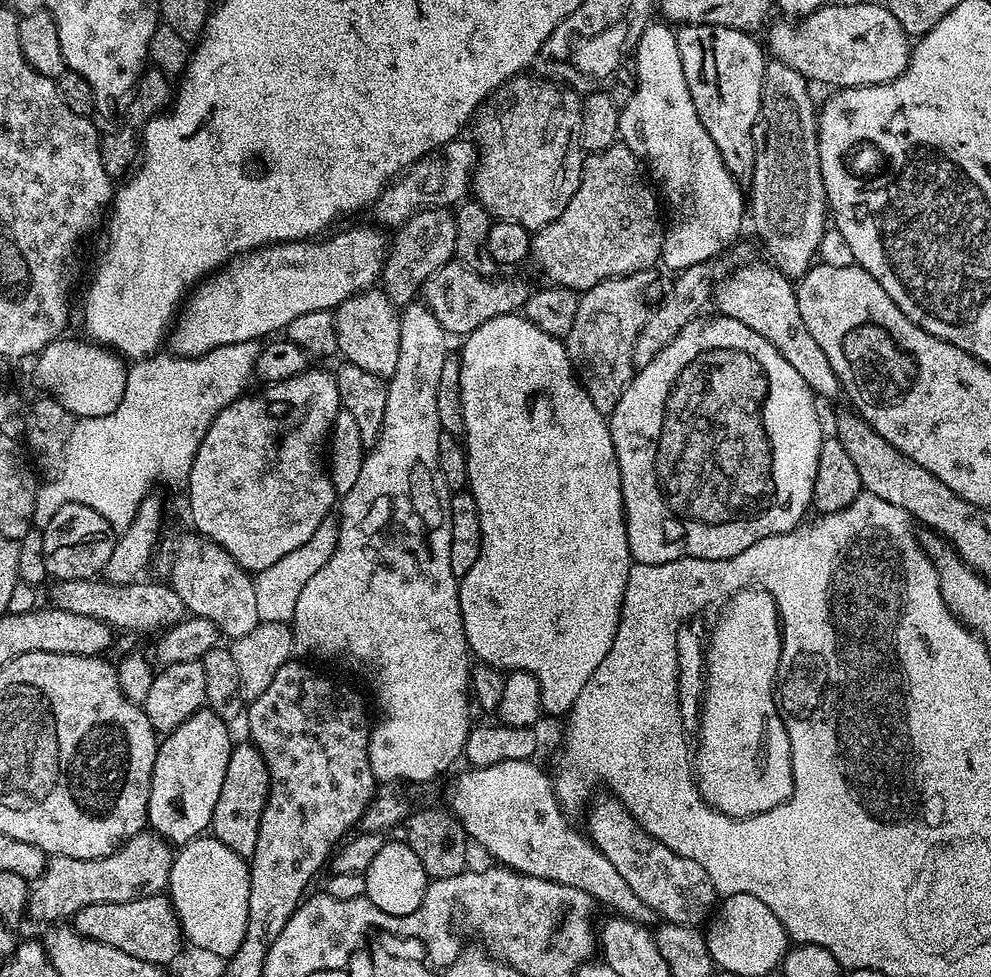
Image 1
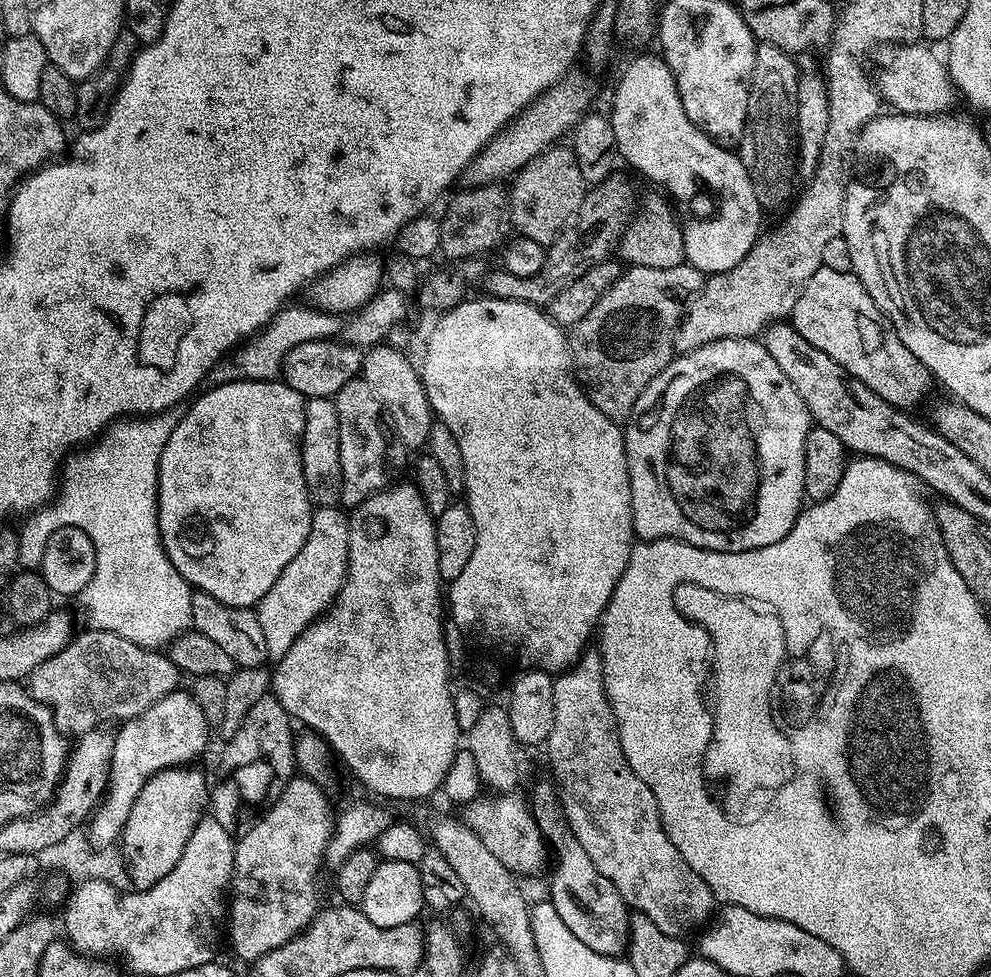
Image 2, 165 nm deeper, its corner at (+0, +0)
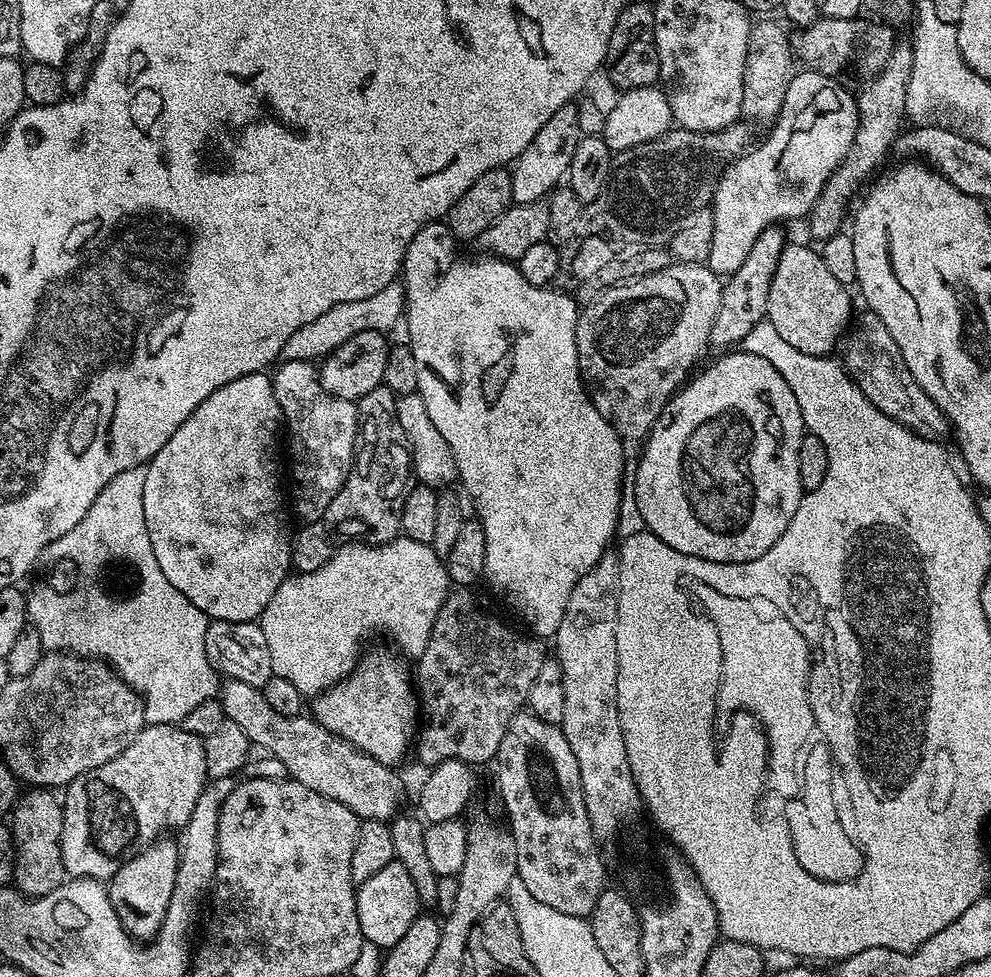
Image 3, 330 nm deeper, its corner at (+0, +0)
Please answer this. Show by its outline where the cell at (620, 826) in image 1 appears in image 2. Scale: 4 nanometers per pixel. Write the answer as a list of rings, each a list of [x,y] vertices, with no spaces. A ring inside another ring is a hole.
[[[585,651],[572,667],[553,679],[552,685],[554,727],[550,729],[546,741],[548,764],[552,767],[550,776],[558,789],[558,799],[574,838],[578,838],[582,850],[590,854],[590,862],[594,862],[594,866],[598,866],[598,870],[614,882],[616,892],[629,909],[646,914],[646,918],[650,918],[650,922],[654,922],[654,926],[667,936],[683,937],[684,932],[690,931],[695,924],[703,925],[713,915],[714,897],[710,886],[706,886],[704,879],[690,870],[686,858],[682,858],[674,842],[670,842],[650,786],[646,786],[630,762],[626,762],[616,719],[606,698],[599,651]]]

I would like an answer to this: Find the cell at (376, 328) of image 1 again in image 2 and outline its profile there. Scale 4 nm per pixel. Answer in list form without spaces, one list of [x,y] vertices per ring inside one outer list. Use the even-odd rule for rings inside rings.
[[[387,342],[376,344],[364,352],[362,378],[370,390],[374,390],[374,398],[378,398],[384,408],[384,415],[395,439],[397,436],[408,448],[423,449],[428,442],[430,426],[434,423],[434,413],[428,405],[417,365],[408,361],[408,355],[407,351],[392,348]]]

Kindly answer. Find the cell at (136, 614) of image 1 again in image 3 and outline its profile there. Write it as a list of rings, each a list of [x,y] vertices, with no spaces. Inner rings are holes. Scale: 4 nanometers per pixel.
[[[225,679],[221,683],[218,699],[225,719],[241,727],[251,745],[257,745],[280,760],[287,771],[285,773],[301,782],[302,786],[342,802],[360,820],[388,822],[401,811],[404,784],[396,770],[391,765],[370,758],[337,735],[330,734],[313,717],[279,714],[266,701],[261,689],[237,679]]]

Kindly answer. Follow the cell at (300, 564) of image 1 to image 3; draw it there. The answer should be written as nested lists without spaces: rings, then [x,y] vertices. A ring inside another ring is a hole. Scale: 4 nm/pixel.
[[[403,534],[382,545],[341,543],[333,551],[332,557],[316,570],[289,575],[282,586],[274,590],[274,598],[270,598],[264,607],[258,623],[262,634],[266,634],[272,675],[286,678],[286,682],[294,682],[301,696],[315,698],[350,675],[362,655],[364,639],[375,632],[385,632],[405,657],[418,658],[426,650],[426,642],[430,642],[434,618],[438,618],[438,610],[442,610],[449,591],[445,561],[431,544],[414,542]]]

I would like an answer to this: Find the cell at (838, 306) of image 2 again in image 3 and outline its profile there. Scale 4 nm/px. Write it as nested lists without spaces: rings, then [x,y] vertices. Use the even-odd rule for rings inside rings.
[[[790,242],[782,250],[782,258],[778,258],[778,270],[774,270],[774,280],[770,282],[766,319],[787,344],[794,346],[794,350],[826,356],[853,323],[852,296],[848,292],[851,291],[845,284],[830,274],[815,247]]]

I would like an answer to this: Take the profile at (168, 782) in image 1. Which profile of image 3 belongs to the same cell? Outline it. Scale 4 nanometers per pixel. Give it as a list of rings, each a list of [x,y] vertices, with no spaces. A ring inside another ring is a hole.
[[[172,838],[155,840],[148,848],[143,848],[107,881],[108,896],[116,908],[118,918],[124,929],[138,942],[147,942],[158,934],[158,930],[166,918],[170,896],[174,893],[175,876],[179,870],[180,847]]]

